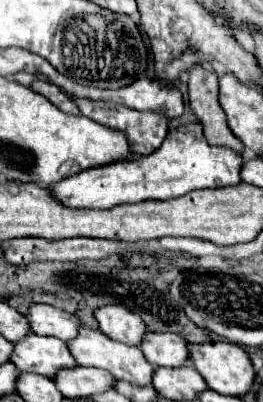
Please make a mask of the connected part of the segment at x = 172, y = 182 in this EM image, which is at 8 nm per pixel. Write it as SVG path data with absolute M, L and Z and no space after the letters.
M184 124L178 130L170 130L166 140L162 142L162 146L156 152L152 152L150 156L138 156L134 160L122 160L122 162L114 162L108 166L100 166L100 168L90 168L90 170L84 170L80 174L60 180L52 188L48 186L48 190L60 204L64 204L68 208L112 208L116 204L126 204L126 202L170 200L170 198L184 196L196 188L236 186L242 182L240 180L242 164L244 164L242 152L234 152L224 146L210 146L202 134L202 124Z

